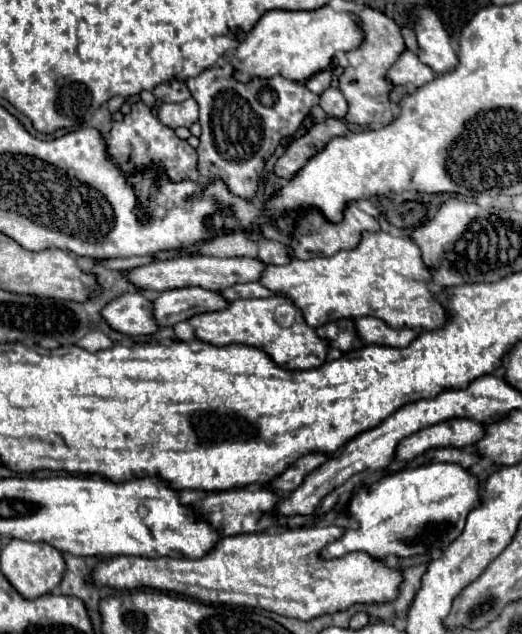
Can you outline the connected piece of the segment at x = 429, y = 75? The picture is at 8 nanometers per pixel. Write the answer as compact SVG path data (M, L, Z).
M404 50L400 58L386 72L386 80L394 86L408 84L418 88L418 86L424 86L424 82L430 82L432 78L434 78L434 70L422 64L420 58L410 50Z

